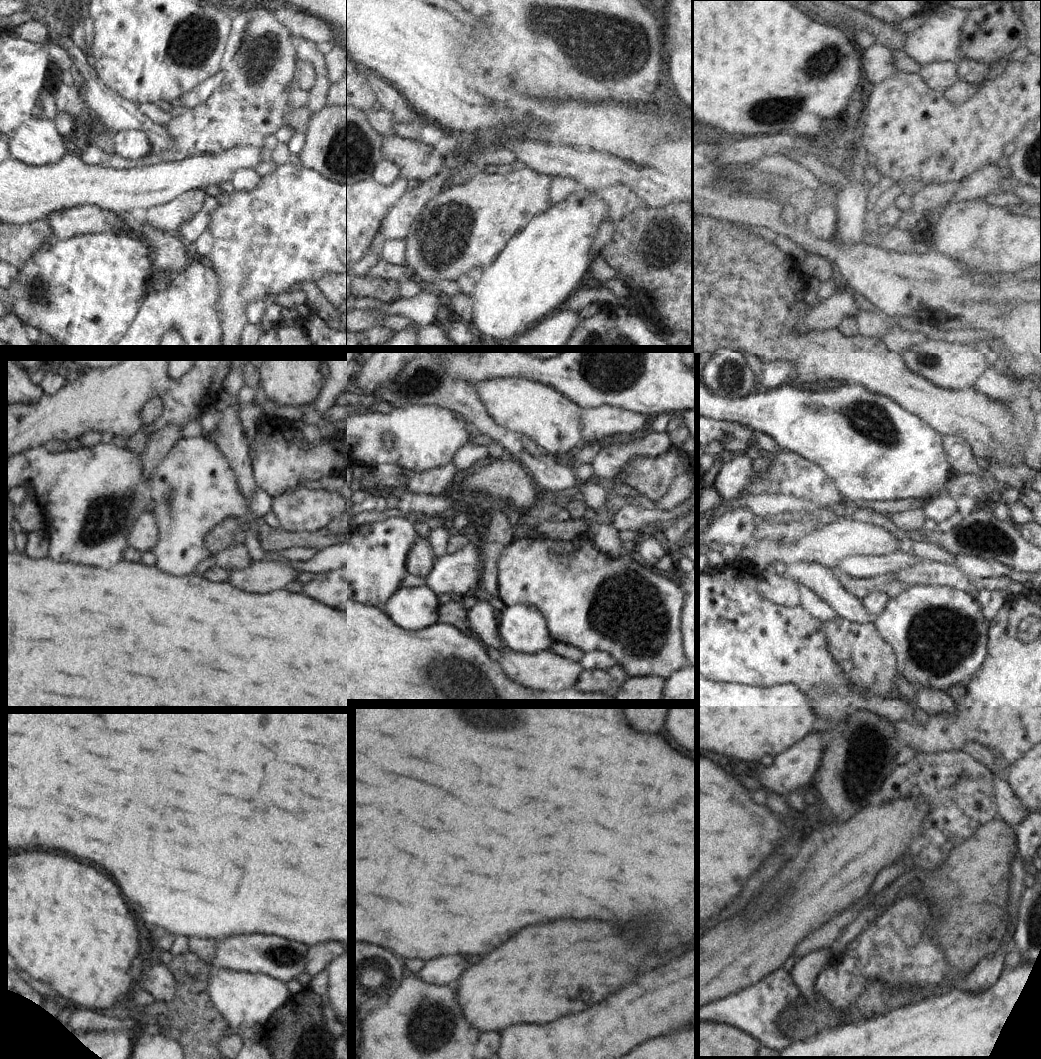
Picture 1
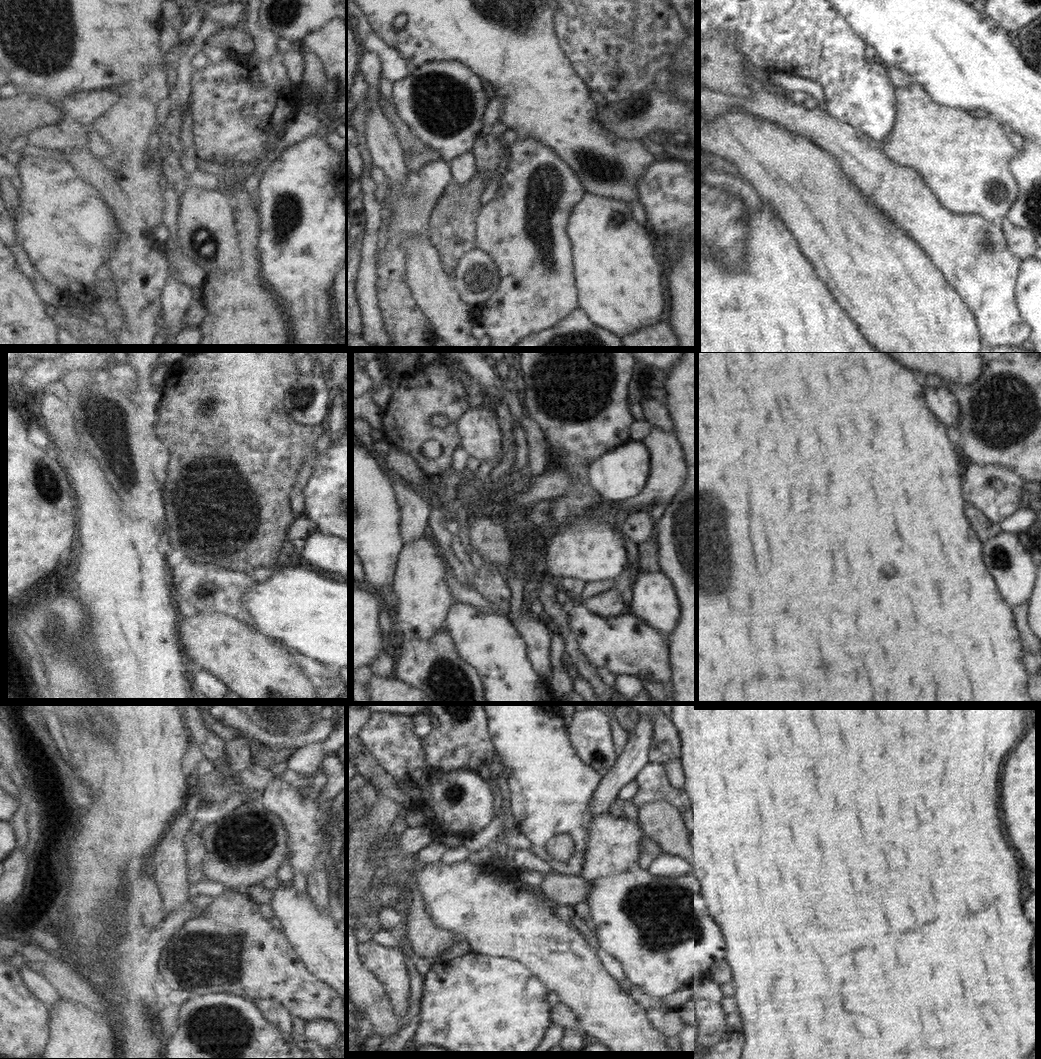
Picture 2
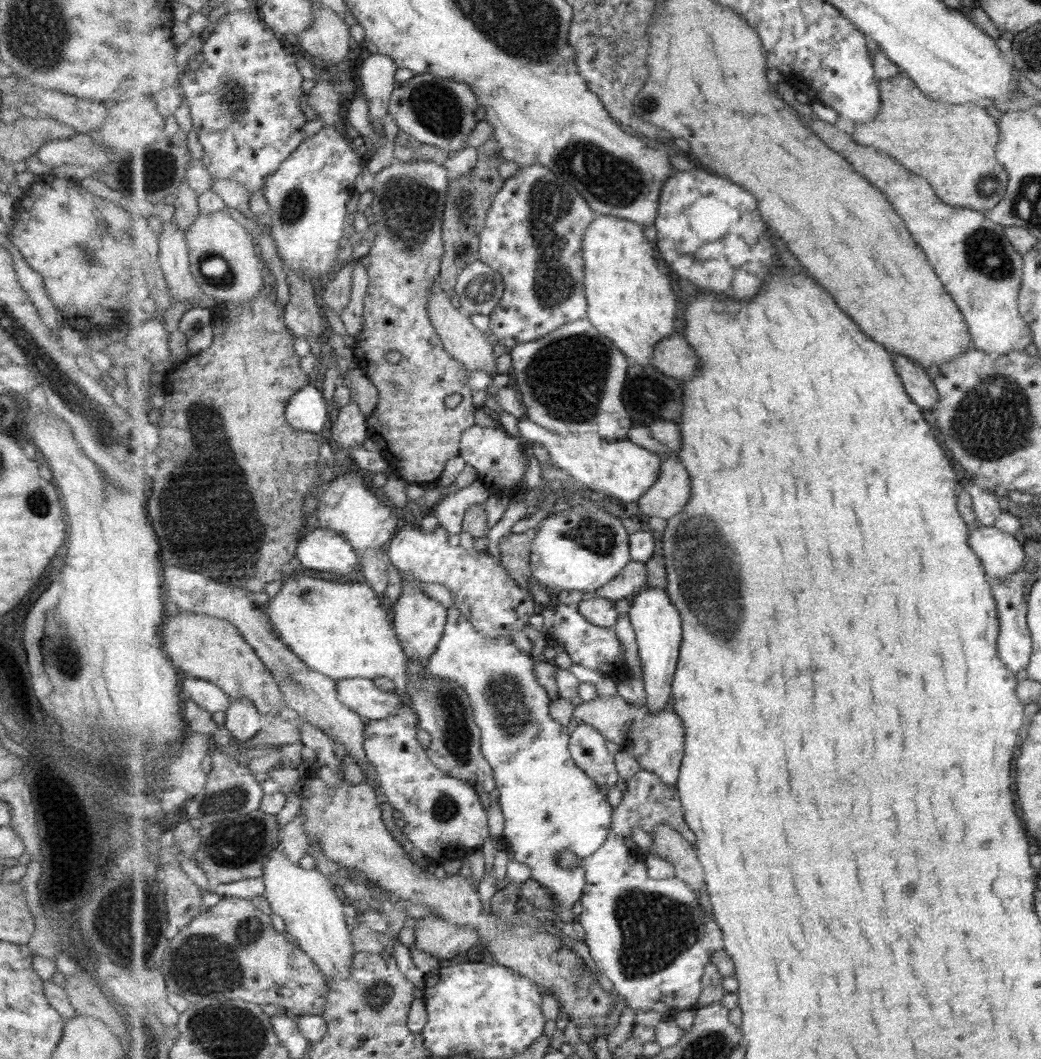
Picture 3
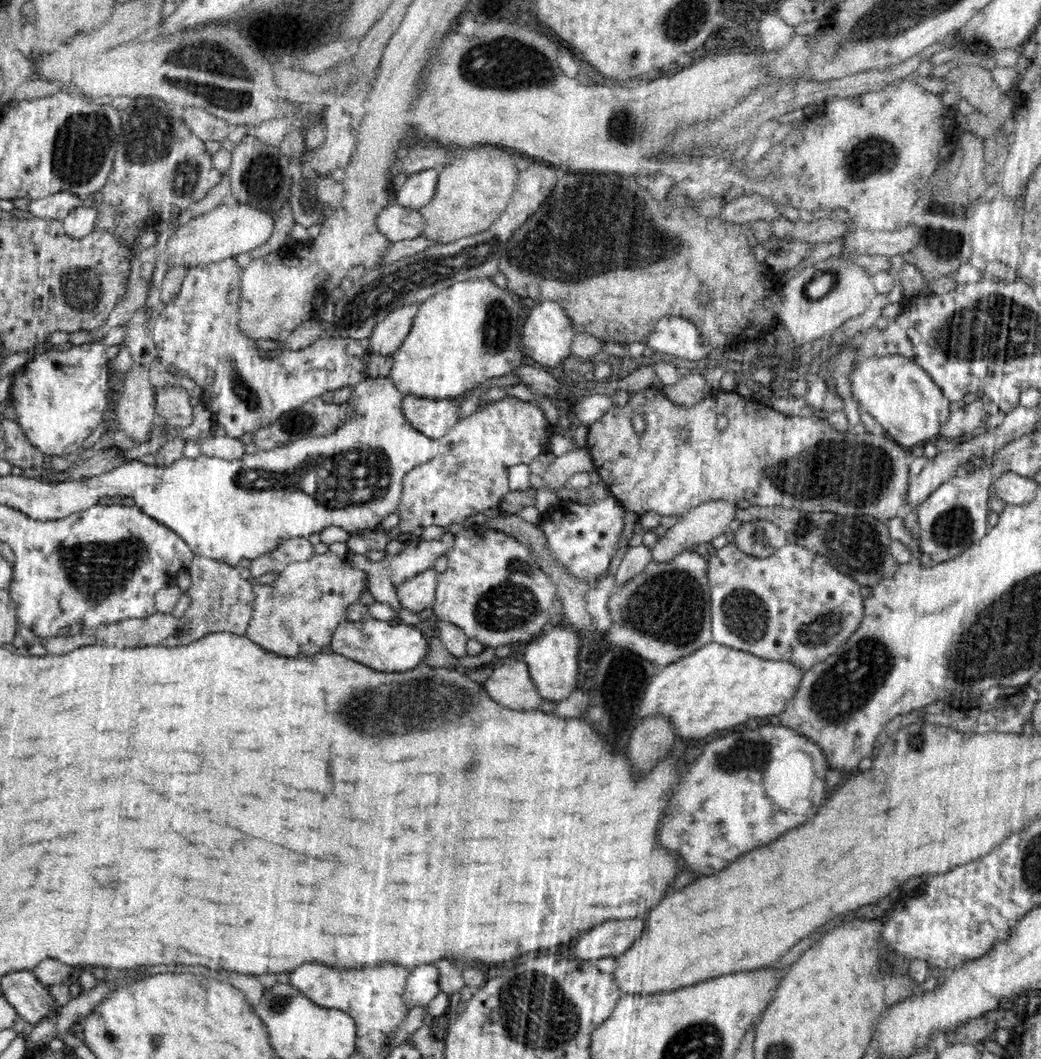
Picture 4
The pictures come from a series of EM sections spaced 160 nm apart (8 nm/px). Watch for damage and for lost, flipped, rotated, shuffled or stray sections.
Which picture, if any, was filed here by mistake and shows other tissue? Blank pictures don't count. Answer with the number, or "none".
none

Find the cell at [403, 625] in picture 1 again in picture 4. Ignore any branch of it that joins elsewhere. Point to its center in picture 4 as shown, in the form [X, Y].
[389, 649]

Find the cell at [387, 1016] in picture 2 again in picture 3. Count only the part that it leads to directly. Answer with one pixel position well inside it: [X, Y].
[314, 909]

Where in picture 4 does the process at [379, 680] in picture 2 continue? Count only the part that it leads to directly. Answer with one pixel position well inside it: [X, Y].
[385, 338]

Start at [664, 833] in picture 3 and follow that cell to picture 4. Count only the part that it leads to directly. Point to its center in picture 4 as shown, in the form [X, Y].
[134, 634]

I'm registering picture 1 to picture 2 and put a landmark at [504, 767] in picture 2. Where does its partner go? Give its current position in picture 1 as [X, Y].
[311, 419]

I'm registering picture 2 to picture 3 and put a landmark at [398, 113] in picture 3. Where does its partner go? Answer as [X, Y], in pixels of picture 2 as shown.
[398, 106]

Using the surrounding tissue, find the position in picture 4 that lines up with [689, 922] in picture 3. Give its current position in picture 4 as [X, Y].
[103, 619]

